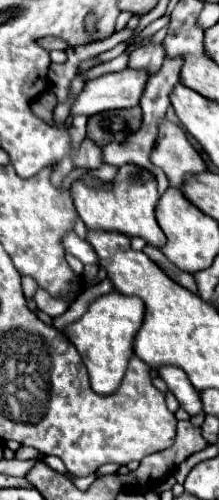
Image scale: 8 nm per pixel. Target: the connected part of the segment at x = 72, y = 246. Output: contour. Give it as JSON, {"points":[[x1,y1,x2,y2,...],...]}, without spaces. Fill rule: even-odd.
{"points":[[68,231,66,237,62,237,62,247,66,253,78,257,84,265,90,265,90,263,98,263,98,257,94,253,94,249,88,245,86,239,80,239,74,231]]}

